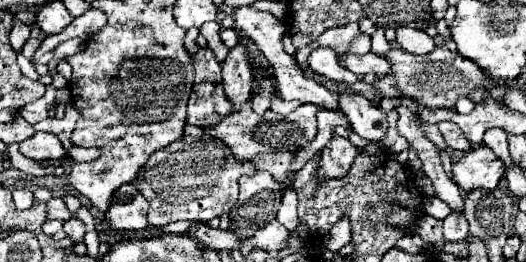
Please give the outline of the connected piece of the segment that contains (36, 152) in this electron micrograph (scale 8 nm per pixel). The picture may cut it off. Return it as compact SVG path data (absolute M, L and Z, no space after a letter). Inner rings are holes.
M35 132L31 138L19 144L21 152L31 160L53 160L53 158L67 158L65 146L59 142L59 138L51 132Z

